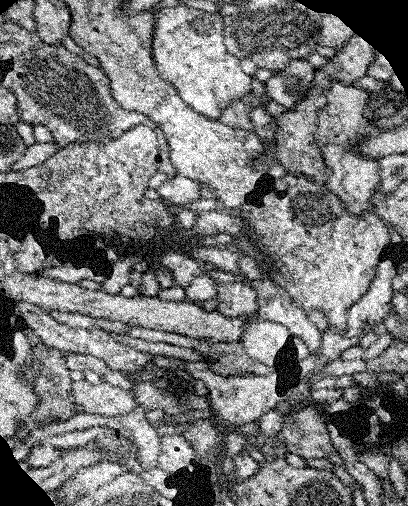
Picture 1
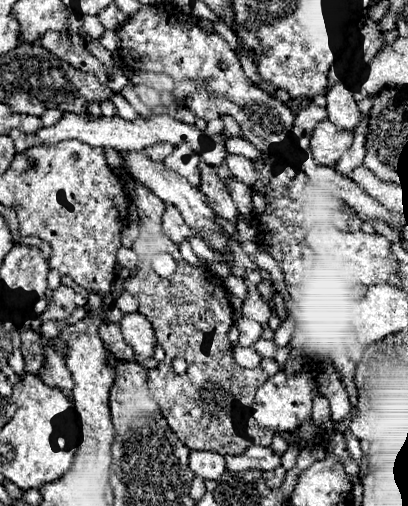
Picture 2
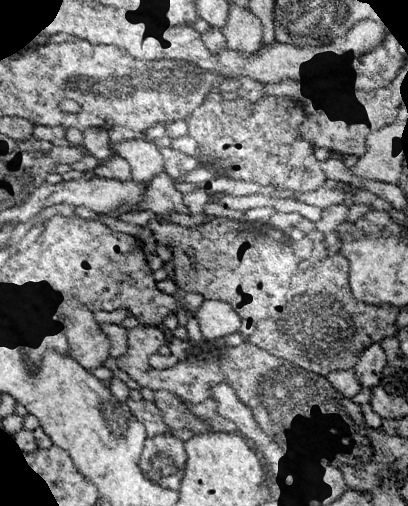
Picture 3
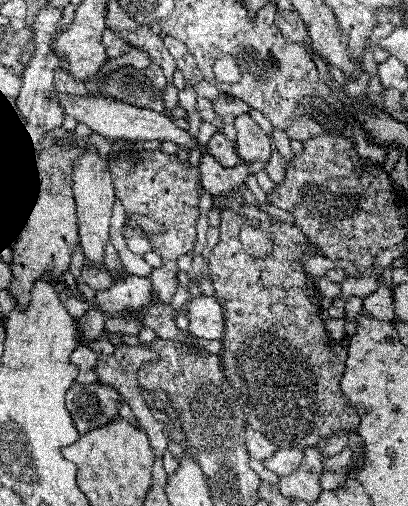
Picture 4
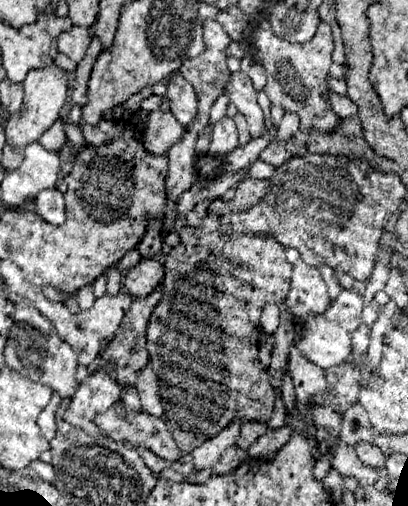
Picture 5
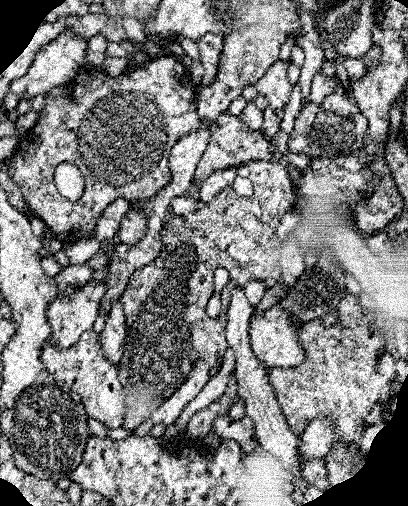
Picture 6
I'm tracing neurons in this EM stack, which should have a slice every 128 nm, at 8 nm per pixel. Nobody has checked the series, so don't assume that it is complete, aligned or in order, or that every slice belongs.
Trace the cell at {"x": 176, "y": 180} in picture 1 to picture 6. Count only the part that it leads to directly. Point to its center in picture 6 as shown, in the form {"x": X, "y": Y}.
{"x": 133, "y": 226}

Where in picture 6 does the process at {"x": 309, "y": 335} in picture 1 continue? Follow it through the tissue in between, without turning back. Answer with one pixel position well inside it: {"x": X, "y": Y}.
{"x": 168, "y": 331}

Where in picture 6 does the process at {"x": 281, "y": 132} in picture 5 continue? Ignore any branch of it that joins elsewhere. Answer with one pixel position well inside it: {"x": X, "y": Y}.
{"x": 341, "y": 103}

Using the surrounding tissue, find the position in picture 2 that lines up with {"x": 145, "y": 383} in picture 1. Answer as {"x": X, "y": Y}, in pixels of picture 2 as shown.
{"x": 296, "y": 227}

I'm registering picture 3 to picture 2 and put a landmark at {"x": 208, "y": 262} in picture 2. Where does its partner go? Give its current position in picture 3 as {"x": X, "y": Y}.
{"x": 227, "y": 223}

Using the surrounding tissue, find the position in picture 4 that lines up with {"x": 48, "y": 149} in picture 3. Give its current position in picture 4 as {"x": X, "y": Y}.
{"x": 185, "y": 85}

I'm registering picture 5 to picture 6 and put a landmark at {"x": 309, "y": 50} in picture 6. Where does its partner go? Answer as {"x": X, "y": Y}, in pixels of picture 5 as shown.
{"x": 266, "y": 58}

